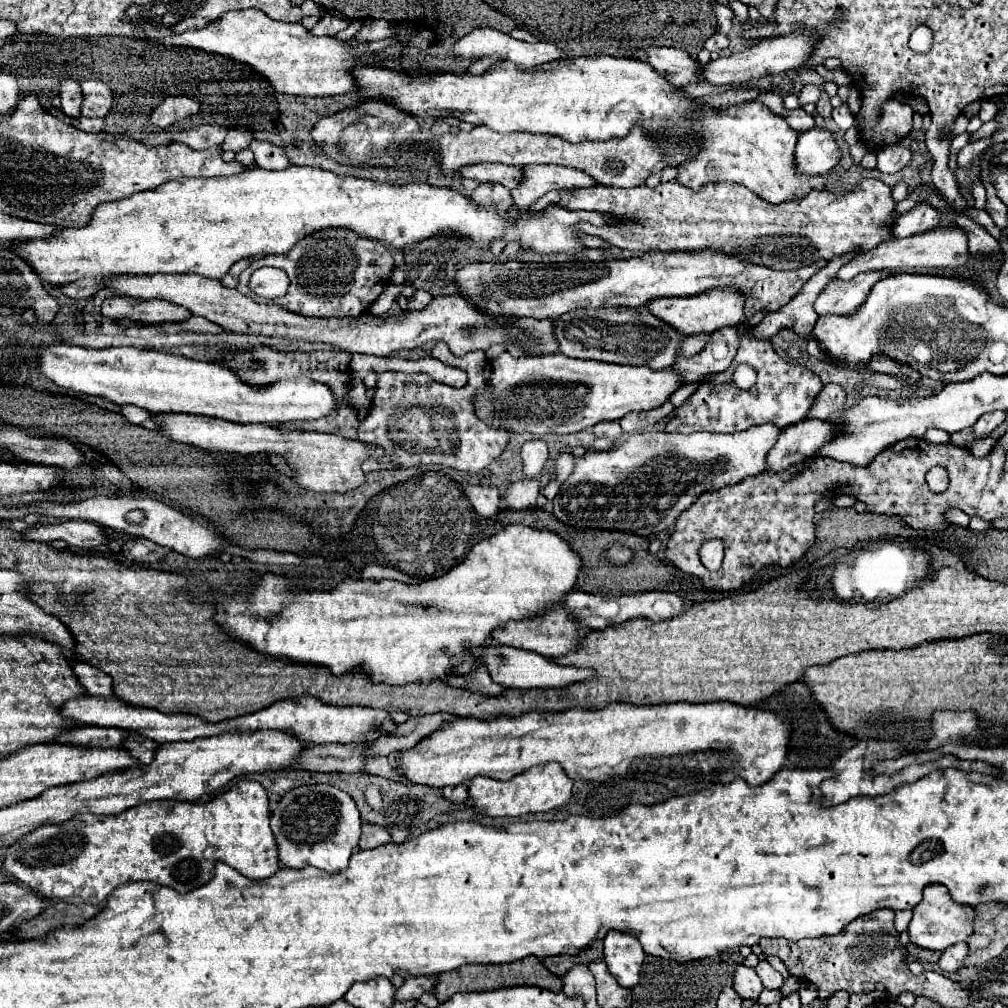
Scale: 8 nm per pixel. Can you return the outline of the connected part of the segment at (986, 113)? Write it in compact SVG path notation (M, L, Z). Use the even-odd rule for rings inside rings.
M985 99L981 102L981 108L978 117L983 123L987 123L995 118L998 112L996 103L991 100Z

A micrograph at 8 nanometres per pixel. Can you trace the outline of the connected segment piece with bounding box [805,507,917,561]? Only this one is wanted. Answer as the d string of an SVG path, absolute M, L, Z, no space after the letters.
M851 507L825 511L823 517L819 519L819 523L817 523L815 535L817 535L815 545L805 555L805 559L809 559L809 561L815 561L815 559L827 555L835 547L847 547L847 549L851 549L855 543L865 541L865 539L879 539L879 537L917 537L917 533L913 529L909 529L899 517L881 517L881 515L875 515L875 513L857 513Z

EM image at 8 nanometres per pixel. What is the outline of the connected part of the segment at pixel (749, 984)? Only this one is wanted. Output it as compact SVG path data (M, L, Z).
M739 965L733 973L733 989L739 993L741 999L757 999L763 991L763 985L755 969Z

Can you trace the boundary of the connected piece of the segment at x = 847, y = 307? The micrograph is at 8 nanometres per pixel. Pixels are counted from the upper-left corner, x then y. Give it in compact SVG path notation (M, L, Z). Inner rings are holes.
M891 271L859 273L857 277L853 277L849 281L833 279L817 295L817 299L813 303L813 309L817 311L817 315L853 313L861 305L861 301L865 301L865 295L869 295L869 289L877 283L877 279L889 277L889 275L891 275Z

